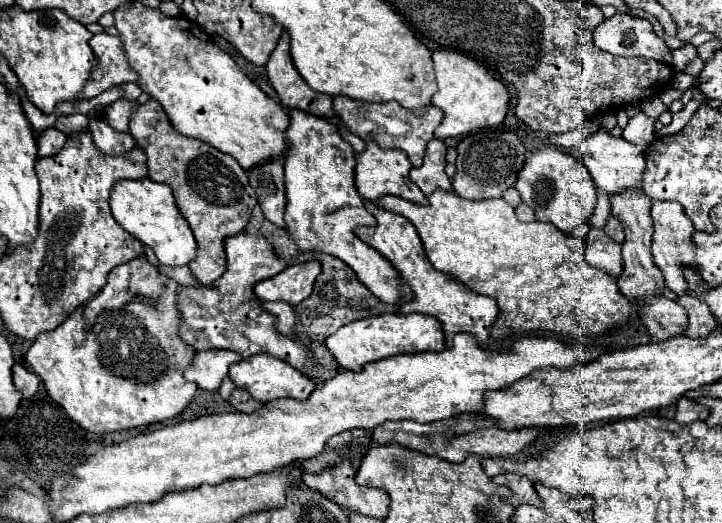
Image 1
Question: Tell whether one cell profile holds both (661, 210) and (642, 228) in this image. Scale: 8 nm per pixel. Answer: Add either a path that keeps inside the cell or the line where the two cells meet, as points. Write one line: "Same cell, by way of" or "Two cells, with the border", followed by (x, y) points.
Two cells, with the border (653, 202), (650, 209), (654, 228), (651, 254), (656, 267), (662, 272), (666, 288)

